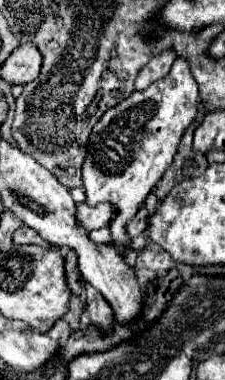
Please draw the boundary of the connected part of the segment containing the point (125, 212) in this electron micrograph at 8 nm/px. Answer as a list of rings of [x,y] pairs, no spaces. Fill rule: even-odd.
[[[178,57],[164,79],[152,83],[146,91],[134,91],[130,97],[108,109],[100,117],[100,123],[94,125],[92,133],[96,133],[96,145],[90,145],[88,151],[88,155],[94,157],[84,159],[82,187],[88,205],[114,205],[116,217],[110,221],[108,229],[114,239],[112,247],[118,249],[122,257],[132,251],[128,249],[130,235],[126,225],[172,165],[184,131],[198,115],[198,105],[200,93],[190,73],[190,65]]]

